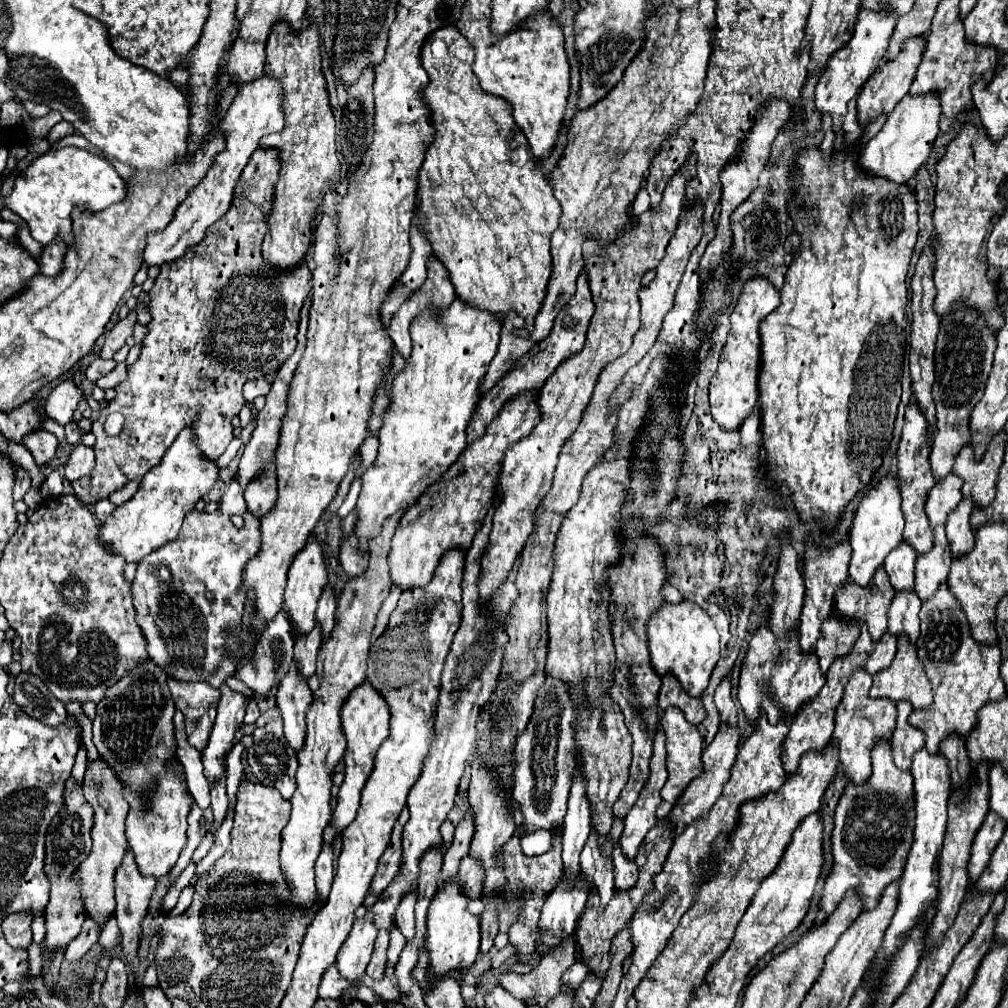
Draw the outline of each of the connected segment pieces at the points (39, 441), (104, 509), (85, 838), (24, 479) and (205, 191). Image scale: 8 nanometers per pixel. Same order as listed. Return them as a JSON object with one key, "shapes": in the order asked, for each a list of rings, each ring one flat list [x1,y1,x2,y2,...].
{"shapes":[[[39,430,37,434,29,434,29,438,25,438,23,446,31,452,31,456,35,458,37,466,47,466,53,456,55,456,55,450,57,450,57,438,47,432,47,430]],[[105,498,105,500,97,500,93,510,95,510,97,520,99,520,99,522,105,522,105,518,109,518,109,512,113,512,113,510,115,510,115,506]],[[69,778,63,792,63,808,51,820,47,830,45,870,51,880,51,898,45,908,47,934,45,934,43,946,49,952,67,946,81,932,81,926,85,922,85,910,81,902,81,884,73,882,73,874,91,850,91,828,93,828,93,808,85,800,81,786,73,778]],[[17,466,17,482,15,482,13,498,15,498,15,500,23,500,23,496,29,492,29,488,31,488,29,474,25,474,25,470,21,470,21,468]],[[261,76,249,84,239,86,235,100,225,114,225,126,229,126,229,134,225,134,225,140,227,140,225,150,221,150,217,154,217,158,209,166,207,174,201,178,201,182,195,188,191,188,187,198,177,206,175,216,167,224,167,228,161,232,149,234,147,246,143,252,143,262,147,262,149,266,161,266,165,262,173,262,173,260,181,258,181,254,185,254,185,250,189,246,195,246,197,242,201,242,207,228,229,210,231,198,233,198,233,188,235,188,247,160,257,150,259,140,265,134,283,130,285,118,283,118,281,100,283,100,283,86,277,78,271,78,271,76]]]}

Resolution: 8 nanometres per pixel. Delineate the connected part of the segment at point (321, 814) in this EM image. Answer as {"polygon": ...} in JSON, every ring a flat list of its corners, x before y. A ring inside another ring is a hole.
{"polygon":[[407,508,393,514,389,520,389,538,377,536,369,540,369,568,357,576,349,578,341,590,339,606,335,612,335,628,329,634,329,640,321,646,317,656,317,676,319,676,319,688,313,692,313,702,307,710,307,736,303,748,297,752,299,758,299,770,297,770,297,790,291,796,291,818,287,826,281,832,283,848,281,848,281,870,289,882,289,888,293,890,293,900,299,906,301,912,307,912,313,906,315,900,315,860,321,852,323,844,323,828,329,824,333,810,331,810,331,772,337,766,337,762,343,758,347,742,345,734,341,730,339,722,339,708,343,706,345,698,353,688,365,682,367,672,367,654,369,654,369,638,375,626,377,612,387,598,391,590,391,576,389,576,389,564,387,554,391,548,391,538,395,534,395,528,399,526,403,514]]}

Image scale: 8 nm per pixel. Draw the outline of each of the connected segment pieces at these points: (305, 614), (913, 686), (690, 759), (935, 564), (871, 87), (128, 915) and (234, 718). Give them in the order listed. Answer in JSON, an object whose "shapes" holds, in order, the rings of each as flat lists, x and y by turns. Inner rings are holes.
{"shapes":[[[309,536,305,548,295,556,295,560,289,568,289,582,285,588,285,604,283,604,287,614,293,618,297,632,311,630,315,626,315,608,317,608,317,600,319,600,325,584,327,584,327,568,325,568,323,550,319,546,317,536]],[[907,634,897,640,897,654,889,668,873,676,873,686,869,696,885,696,893,700,909,700,913,708,925,708,933,704,933,688,917,658,917,648,911,644]],[[671,706,669,710,663,712,661,726,667,734,667,772,669,772,669,778,667,778,665,786,661,788,661,798,669,804,675,804,679,800,679,796,683,794,683,790,689,786,689,782,701,774,701,768,703,768,703,762,701,762,703,738,699,734,697,726,689,724,685,720,685,716,681,714,681,710,677,710,675,706]],[[943,524,935,526,933,534,935,534,933,548,925,554,919,554,915,564,915,592,923,602,935,594,937,586,943,580,947,580,949,566,953,560,953,554,949,550,949,542,945,536,945,526]],[[925,36,909,38,909,40,903,42,901,52,897,54,897,58,881,62,879,70,875,70,875,72,871,74,871,78,863,84,861,96,859,96,859,100,857,100,859,124,861,124,861,126,867,126,867,124,869,124,873,118,877,118,881,112,891,114,891,110,897,106,897,102,909,92,911,82,913,82,915,72,917,72,917,66,919,66,919,62,921,62,921,58,923,58,923,50,925,50]],[[127,850,125,852,125,858,121,862,121,866,115,870,115,918,119,922,119,928,121,928,121,934,123,934,123,952,131,964,131,970,137,972,137,966,139,966,139,956,137,956,137,950,139,950,139,934,141,934,141,922,147,914,147,908,149,908,149,900,151,900,151,894,155,890,155,878,153,876,143,876,137,868,137,862,133,858,133,852]],[[225,682,219,690,221,690,221,700,217,706,217,720,209,744,201,752,205,778,209,780,209,784,213,784,223,774,225,756,233,748,233,738,237,734,237,728,243,724,243,716,249,704,247,696,229,688]]]}

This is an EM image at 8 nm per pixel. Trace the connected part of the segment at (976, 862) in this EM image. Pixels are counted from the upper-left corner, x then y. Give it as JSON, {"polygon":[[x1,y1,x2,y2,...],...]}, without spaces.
{"polygon":[[993,810,987,814,983,826,979,828,975,840,973,840,973,848,971,848,971,858,969,858,969,876,971,880,969,882,975,882,981,872,985,870,991,854,993,854,993,848,997,846,997,842,1003,838,1003,832,1005,832,1005,820,999,818]]}

